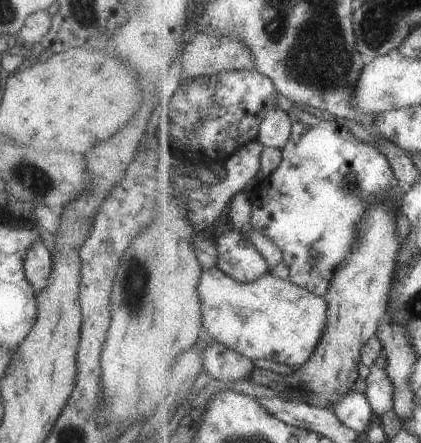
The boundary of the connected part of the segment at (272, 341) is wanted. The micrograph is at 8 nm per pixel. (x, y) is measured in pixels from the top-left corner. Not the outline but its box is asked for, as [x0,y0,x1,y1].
[199,266,328,370]

